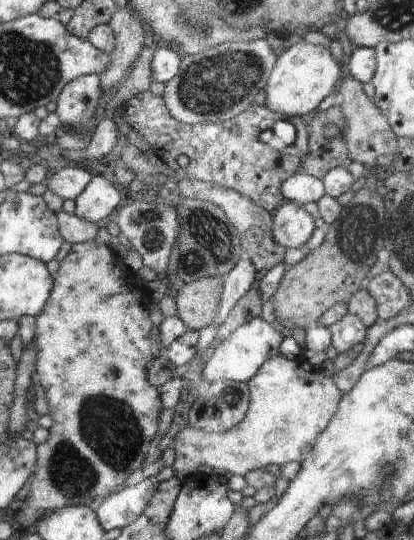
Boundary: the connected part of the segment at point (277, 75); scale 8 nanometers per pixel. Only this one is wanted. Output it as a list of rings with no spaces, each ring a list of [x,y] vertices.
[[[303,41],[290,46],[276,58],[275,66],[267,78],[263,88],[264,105],[273,113],[285,117],[301,117],[313,112],[321,100],[337,91],[341,81],[339,65],[333,59],[329,48],[323,45],[312,45]]]

